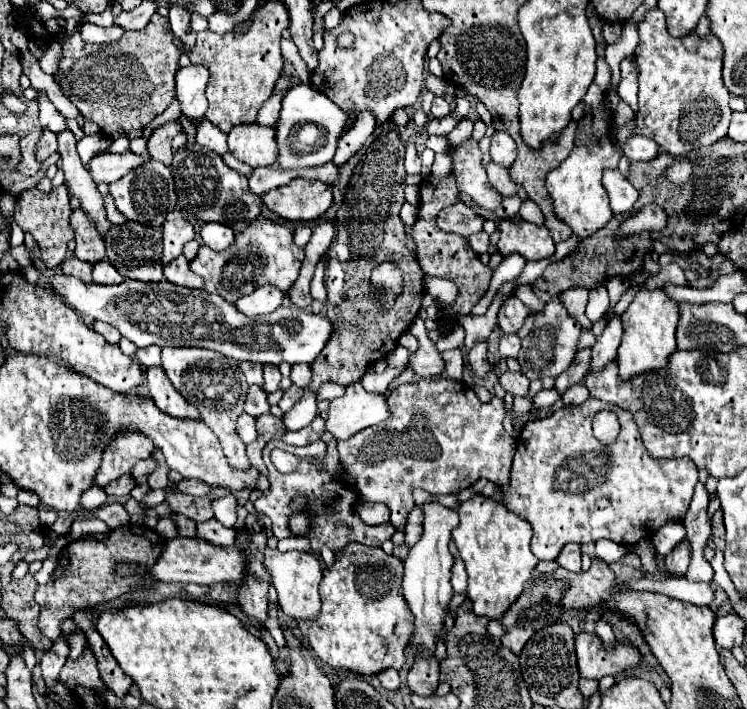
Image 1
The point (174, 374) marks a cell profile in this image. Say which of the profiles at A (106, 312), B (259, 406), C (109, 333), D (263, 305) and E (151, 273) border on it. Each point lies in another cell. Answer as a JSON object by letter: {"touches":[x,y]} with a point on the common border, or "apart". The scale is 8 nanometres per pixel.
{"A":{"touches":[203,348]},"B":{"touches":[245,398]},"C":"apart","D":"apart","E":"apart"}

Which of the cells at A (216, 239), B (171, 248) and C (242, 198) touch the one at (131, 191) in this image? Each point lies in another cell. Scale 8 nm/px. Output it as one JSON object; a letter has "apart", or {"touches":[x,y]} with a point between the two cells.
{"A":"apart","B":{"touches":[166,216]},"C":{"touches":[175,186]}}

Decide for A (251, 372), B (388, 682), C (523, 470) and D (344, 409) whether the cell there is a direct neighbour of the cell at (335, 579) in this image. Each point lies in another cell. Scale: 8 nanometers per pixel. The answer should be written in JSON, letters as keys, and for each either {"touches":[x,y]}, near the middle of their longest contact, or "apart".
{"A":"apart","B":{"touches":[386,668]},"C":"apart","D":"apart"}

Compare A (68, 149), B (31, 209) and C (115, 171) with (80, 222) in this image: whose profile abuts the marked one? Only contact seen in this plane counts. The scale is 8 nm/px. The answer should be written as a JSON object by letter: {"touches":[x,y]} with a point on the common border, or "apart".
{"A":{"touches":[92,223]},"B":{"touches":[72,225]},"C":"apart"}

